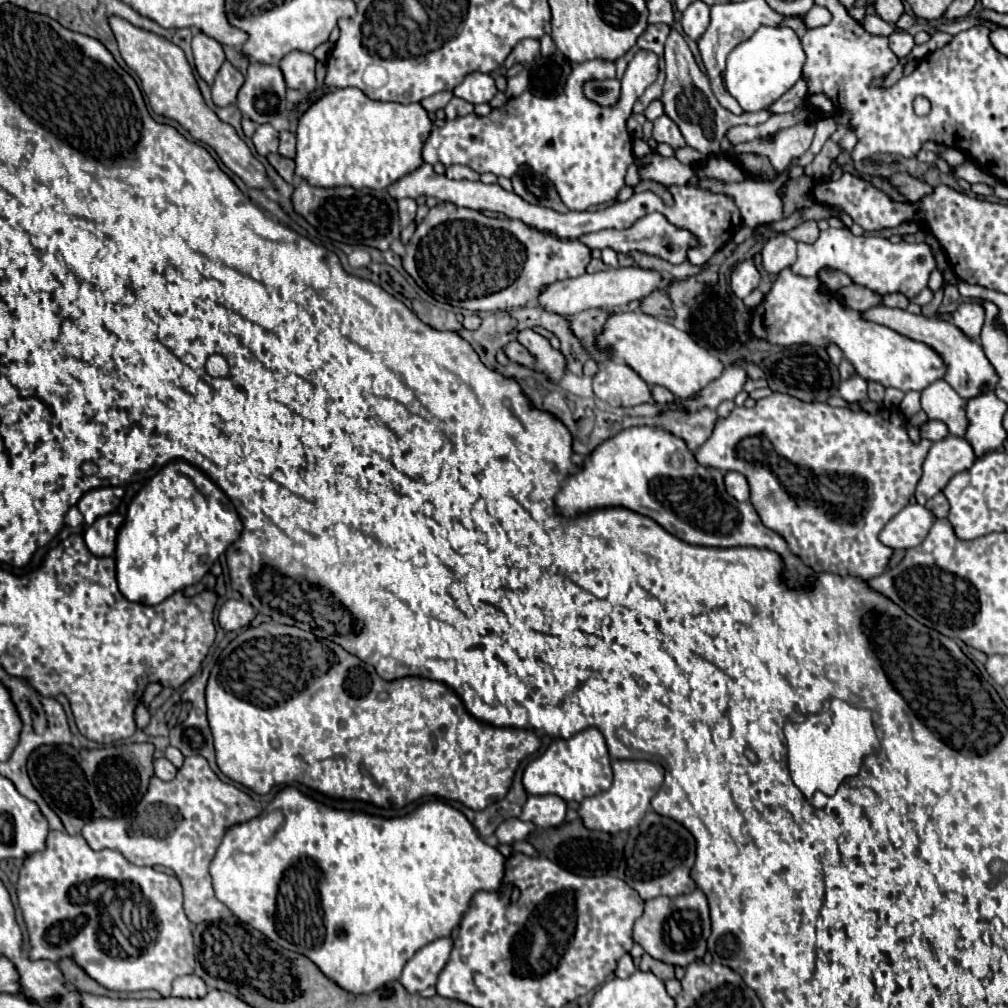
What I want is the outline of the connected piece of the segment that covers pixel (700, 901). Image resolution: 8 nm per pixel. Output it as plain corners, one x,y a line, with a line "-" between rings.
698,888
684,896
658,896
644,902
644,914
634,922
634,942
640,944
652,958
670,966
682,966
696,962
706,954
706,940
710,936
710,916
704,892

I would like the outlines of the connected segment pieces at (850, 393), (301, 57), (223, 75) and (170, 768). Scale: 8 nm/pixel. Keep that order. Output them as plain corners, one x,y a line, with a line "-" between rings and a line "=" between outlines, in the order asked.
850,376
848,380
842,380
840,396
844,400
848,400
848,402
864,402
864,400
868,400
866,380
860,378
860,376
=
290,52
280,60
280,68
284,72
284,80
288,88
310,92
316,86
316,58
306,52
=
224,62
212,82
212,100
216,106
228,106
236,102
236,92
240,90
240,84
244,84
244,76
230,64
=
158,758
158,760
154,760
154,774
160,780
172,780
176,776
176,766
166,758

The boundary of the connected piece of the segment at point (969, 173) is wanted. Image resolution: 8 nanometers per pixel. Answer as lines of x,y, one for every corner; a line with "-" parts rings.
970,160
964,162
962,166
956,166
956,168
954,168
954,174
960,176
960,178
964,178
964,180
970,182
970,184
974,184
974,182
982,182
982,184
988,184
990,188
994,188
994,186
998,184
998,180
996,180
992,174
980,170
980,168
974,166

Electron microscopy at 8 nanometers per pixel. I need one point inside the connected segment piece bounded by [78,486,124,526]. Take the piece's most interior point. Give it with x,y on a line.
100,501

